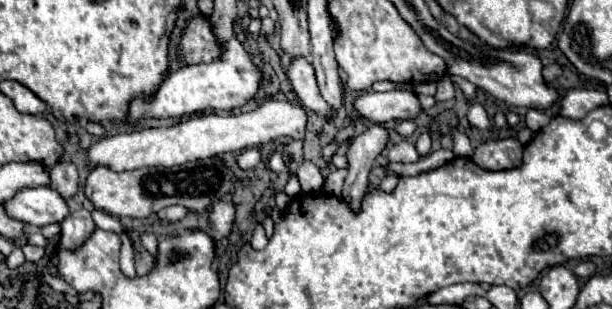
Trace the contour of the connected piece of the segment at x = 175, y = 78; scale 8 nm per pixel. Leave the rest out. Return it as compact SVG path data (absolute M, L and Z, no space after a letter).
M231 38L221 46L221 56L209 64L185 66L171 72L155 96L139 98L129 106L129 118L133 122L143 118L179 118L185 114L193 114L199 110L215 108L215 110L233 110L249 102L263 84L271 82L271 76L257 66L253 56L243 48L237 38Z

